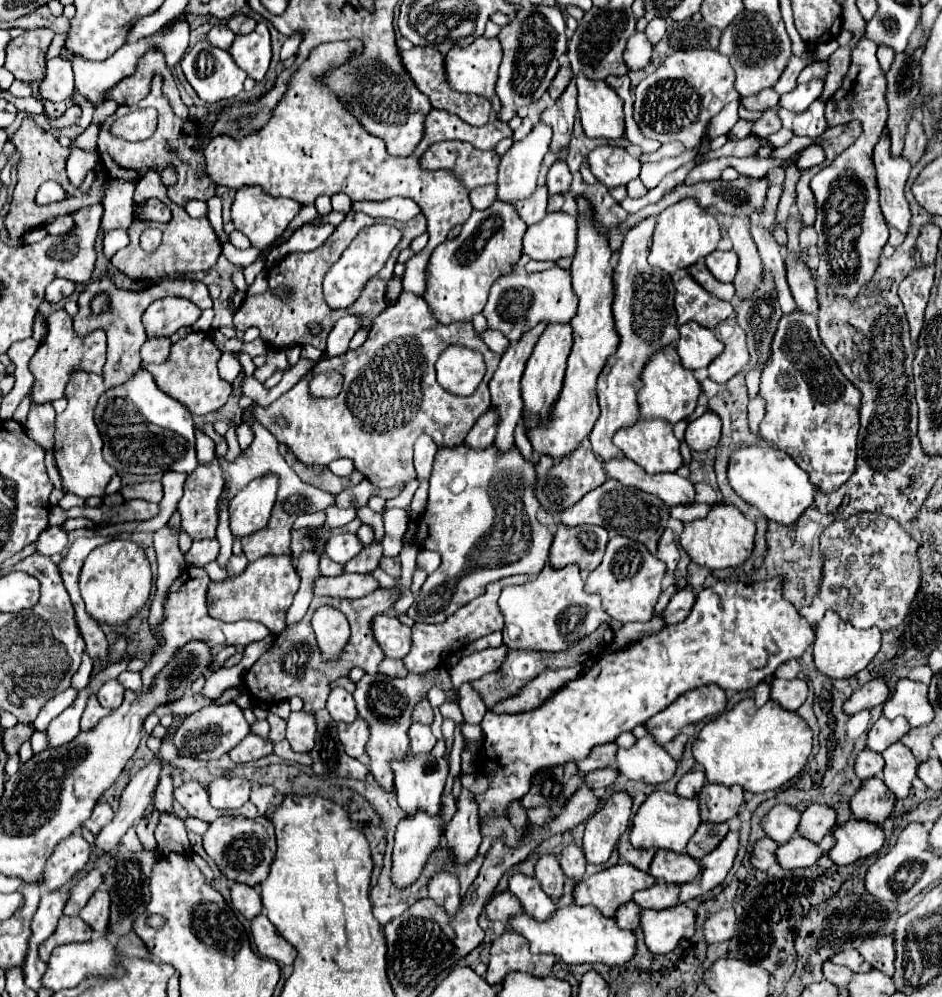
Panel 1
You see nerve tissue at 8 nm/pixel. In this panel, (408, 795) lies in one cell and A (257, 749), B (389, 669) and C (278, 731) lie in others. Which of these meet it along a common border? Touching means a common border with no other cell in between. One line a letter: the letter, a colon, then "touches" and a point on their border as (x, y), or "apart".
A: apart
B: apart
C: apart

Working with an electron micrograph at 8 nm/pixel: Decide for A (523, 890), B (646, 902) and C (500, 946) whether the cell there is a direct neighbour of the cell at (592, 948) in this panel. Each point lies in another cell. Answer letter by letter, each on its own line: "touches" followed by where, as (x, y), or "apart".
A: touches (537, 920)
B: apart
C: touches (529, 944)

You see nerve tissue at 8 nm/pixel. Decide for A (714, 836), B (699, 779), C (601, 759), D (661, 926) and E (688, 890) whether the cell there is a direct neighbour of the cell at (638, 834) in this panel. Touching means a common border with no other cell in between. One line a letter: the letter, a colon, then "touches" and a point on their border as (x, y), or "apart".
A: touches (692, 836)
B: touches (685, 797)
C: apart
D: apart
E: apart

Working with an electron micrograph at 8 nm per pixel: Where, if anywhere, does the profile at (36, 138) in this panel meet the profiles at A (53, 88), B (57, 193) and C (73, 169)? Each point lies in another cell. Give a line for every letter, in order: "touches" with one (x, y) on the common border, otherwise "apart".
A: apart
B: touches (42, 184)
C: touches (65, 169)

